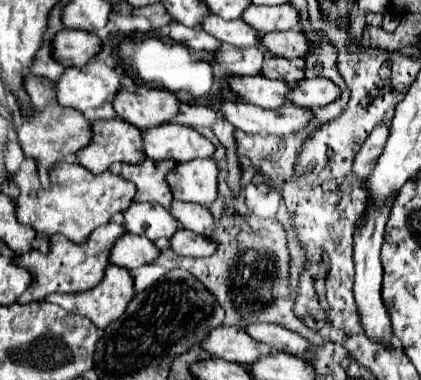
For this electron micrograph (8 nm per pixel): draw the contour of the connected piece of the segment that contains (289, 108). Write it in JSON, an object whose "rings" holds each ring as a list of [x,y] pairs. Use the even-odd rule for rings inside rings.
{"rings":[[[221,103],[219,113],[237,129],[245,133],[261,135],[287,135],[291,131],[307,127],[311,111],[293,105],[281,105],[277,109],[261,109],[249,103]]]}

